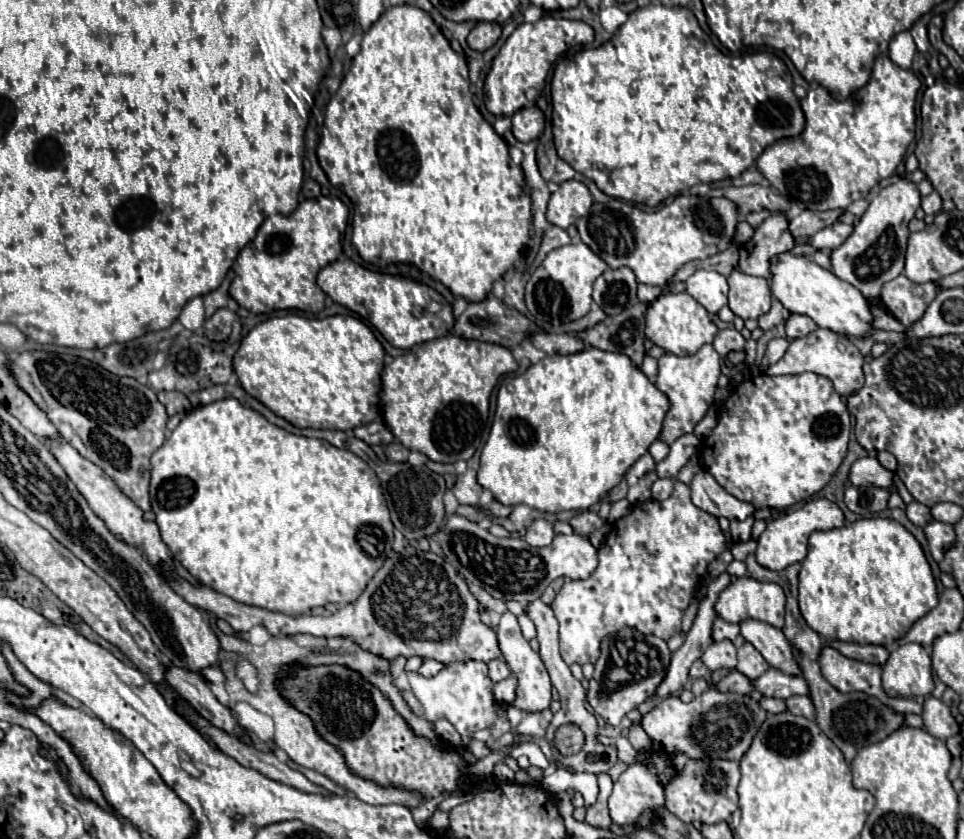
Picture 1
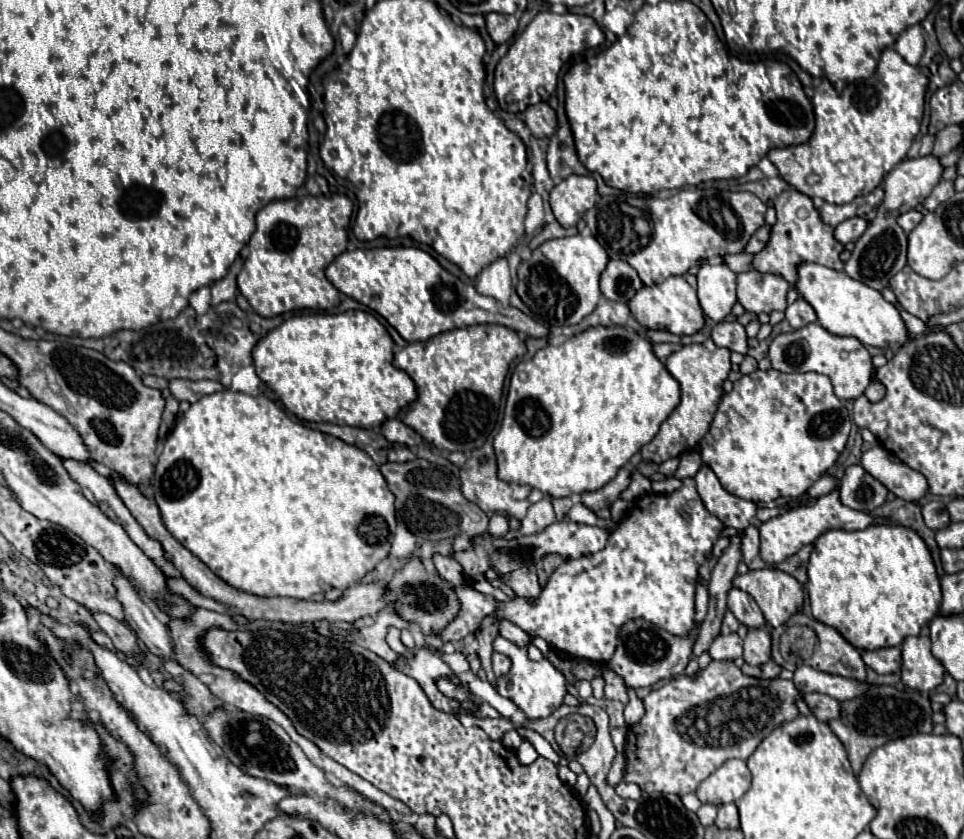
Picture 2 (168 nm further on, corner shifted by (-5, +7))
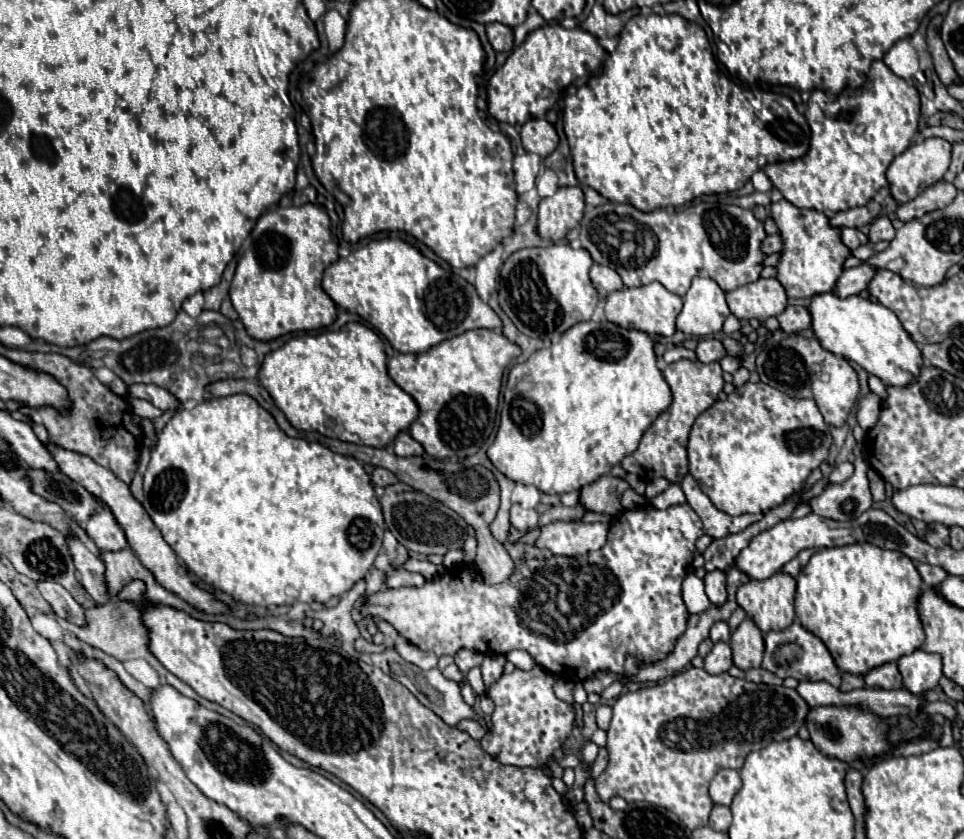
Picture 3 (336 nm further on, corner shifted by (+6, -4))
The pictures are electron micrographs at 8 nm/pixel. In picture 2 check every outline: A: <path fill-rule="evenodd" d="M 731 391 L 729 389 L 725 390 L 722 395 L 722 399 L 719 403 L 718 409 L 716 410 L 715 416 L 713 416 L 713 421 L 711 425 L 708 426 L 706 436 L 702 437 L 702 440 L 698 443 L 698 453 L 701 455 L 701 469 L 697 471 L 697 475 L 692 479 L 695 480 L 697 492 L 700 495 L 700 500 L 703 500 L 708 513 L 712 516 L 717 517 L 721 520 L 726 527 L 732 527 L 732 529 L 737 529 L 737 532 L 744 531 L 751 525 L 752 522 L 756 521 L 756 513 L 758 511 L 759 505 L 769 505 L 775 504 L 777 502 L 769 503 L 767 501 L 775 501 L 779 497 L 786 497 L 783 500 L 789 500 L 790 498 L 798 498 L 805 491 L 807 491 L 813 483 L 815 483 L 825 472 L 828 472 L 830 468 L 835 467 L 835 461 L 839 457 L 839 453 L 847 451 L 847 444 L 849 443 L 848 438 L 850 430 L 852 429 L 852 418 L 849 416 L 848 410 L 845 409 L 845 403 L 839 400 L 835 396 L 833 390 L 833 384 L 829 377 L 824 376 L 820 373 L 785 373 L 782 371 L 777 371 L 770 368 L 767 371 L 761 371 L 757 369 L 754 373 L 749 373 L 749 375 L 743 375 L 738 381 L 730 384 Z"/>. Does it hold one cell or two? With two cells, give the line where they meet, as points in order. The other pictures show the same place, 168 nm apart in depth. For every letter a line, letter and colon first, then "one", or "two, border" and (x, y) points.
A: two, border (703, 464), (709, 467), (720, 484), (728, 492), (740, 498), (753, 500), (758, 505)

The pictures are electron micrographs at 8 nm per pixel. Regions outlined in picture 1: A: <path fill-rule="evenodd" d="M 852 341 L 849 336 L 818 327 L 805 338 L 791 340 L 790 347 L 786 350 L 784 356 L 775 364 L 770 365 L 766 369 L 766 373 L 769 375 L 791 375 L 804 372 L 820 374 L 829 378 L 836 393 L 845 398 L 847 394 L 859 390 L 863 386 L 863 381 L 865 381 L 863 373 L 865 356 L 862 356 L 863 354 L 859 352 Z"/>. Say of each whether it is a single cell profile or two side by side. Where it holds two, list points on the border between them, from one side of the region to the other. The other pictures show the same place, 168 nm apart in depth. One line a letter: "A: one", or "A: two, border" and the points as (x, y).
A: one

